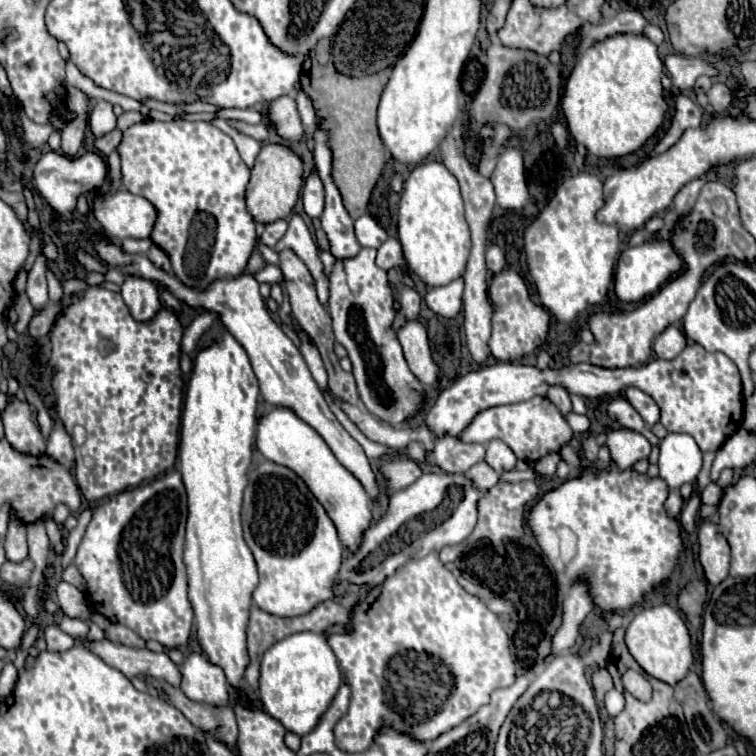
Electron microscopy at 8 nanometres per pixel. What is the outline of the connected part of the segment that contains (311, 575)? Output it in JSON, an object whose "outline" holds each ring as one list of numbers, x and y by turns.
{"outline":[[270,460,250,468,248,486,244,490,244,504,242,504,242,528,244,528,244,540,254,554,260,574,260,584,254,590,254,602,258,608,274,616,288,618,288,616,302,616,304,612,316,608,320,600,332,598,332,586,336,582,342,562,342,544,322,504,312,496,302,478,298,478,290,468]]}

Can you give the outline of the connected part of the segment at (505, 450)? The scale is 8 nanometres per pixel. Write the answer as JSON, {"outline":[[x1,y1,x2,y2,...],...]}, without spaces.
{"outline":[[492,440,486,446,486,464,490,464,496,472,512,470,516,466,516,456,502,440]]}

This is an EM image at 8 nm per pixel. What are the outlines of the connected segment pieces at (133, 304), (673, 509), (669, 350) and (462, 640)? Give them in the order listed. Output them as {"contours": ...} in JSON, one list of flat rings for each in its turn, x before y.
{"contours":[[[130,274,130,276,124,278,124,284,122,284,120,292,122,292,122,298,124,298,126,306,130,308,132,316,136,320,150,320,160,308,160,294,158,294,158,288,156,288,154,280,144,280,142,276,132,276]],[[672,490,670,496,668,496,668,500,666,500,666,510,668,510,668,514,670,514,670,516,678,516,680,510,682,510,682,504,684,504,684,500,682,500,680,492,678,492,678,490]],[[668,326,662,334,656,336,654,340,654,352,658,358,666,358,672,360,676,358,682,350,686,348,686,336,680,328,676,326]],[[430,554,430,556,422,558,422,560,410,560,408,564,404,564,402,568,398,568,398,570,394,572,394,576,390,576,384,584,376,586,376,588,366,596,366,600,362,600,362,602,356,606,356,610,354,610,354,614,352,614,350,632,348,632,346,636,332,634,332,636,328,638,328,642,330,642,330,646,332,646,334,654,336,654,336,658,338,658,340,666,342,666,342,670,344,670,346,682,348,682,350,688,352,688,352,698,350,698,348,714,346,714,346,716,336,724,336,728,334,728,336,746,338,746,340,750,348,752,348,754,364,752,364,750,372,744,372,740,374,740,374,736,376,736,376,730,378,730,382,724,394,726,394,728,398,728,400,732,408,732,408,734,412,734,414,738,418,738,418,740,422,740,422,742,432,742,432,740,436,740,440,734,448,732,450,728,458,726,458,724,464,722,468,716,472,716,480,706,488,704,492,690,496,690,496,688,506,688,506,686,510,686,510,684,516,680,516,664,514,664,514,658,512,658,512,652,510,652,510,644,508,644,508,634,506,634,506,630,502,628,502,622,498,620,498,616,496,616,494,612,490,612,490,610,486,608,486,604,484,604,480,598,468,594,468,592,456,582,456,578,454,578,454,576,444,568,444,564,438,560,438,554]]]}

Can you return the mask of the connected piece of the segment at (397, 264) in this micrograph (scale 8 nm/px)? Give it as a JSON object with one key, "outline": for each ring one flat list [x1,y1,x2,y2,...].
{"outline":[[388,238,378,248,378,252,376,252,376,266,384,268,384,270,390,270,390,268,404,268,404,270,408,270,406,260,402,256,400,242,396,238]]}

